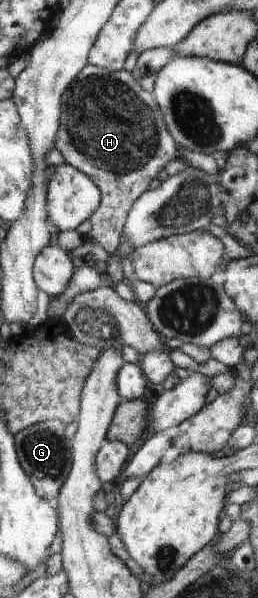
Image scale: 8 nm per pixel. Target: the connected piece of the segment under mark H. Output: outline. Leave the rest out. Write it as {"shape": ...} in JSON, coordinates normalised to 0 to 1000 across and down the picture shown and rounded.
{"shape":[[[333,107],[248,152],[233,171],[233,212],[213,247],[252,263],[252,273],[329,289],[372,308],[391,323],[380,349],[345,363],[357,380],[341,396],[349,406],[403,415],[442,426],[469,408],[481,371],[523,336],[581,318],[581,304],[659,268],[702,264],[690,242],[643,207],[597,159],[558,152],[512,124],[481,114],[434,119]]]}

